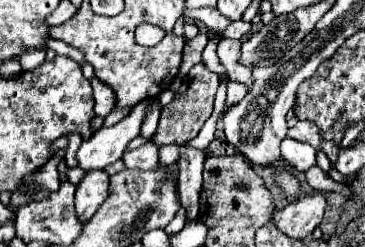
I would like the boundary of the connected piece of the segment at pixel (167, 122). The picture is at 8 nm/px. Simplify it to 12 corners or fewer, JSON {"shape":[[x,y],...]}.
{"shape":[[192,66],[154,142],[186,144],[212,114],[218,74]]}

